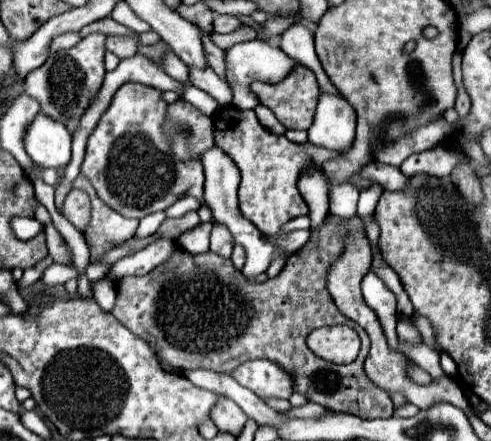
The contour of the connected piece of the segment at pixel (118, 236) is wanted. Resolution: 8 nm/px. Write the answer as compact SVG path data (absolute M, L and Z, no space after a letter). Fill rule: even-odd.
M78 176L72 182L72 188L84 190L92 202L92 216L90 216L90 224L84 230L84 238L90 248L90 264L94 264L108 250L132 238L138 228L139 220L124 218L118 212L112 212L112 208L104 206L102 200L96 196L92 184L88 184L84 176Z

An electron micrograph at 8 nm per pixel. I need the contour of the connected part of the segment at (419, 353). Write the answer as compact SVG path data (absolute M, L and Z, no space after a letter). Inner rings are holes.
M400 342L400 352L404 352L410 360L414 360L420 368L424 368L432 378L442 376L442 368L440 368L440 360L438 360L438 352L420 344L420 346L406 346Z

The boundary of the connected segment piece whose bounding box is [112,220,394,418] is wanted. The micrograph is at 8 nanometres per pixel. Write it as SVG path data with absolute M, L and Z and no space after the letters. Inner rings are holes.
M324 220L316 230L316 244L310 240L288 258L278 276L262 284L248 284L228 258L214 252L192 256L176 248L172 258L150 274L122 278L112 312L132 334L146 340L172 370L206 368L230 372L246 358L268 358L290 372L294 390L300 390L310 402L360 418L389 418L394 413L389 394L362 370L368 354L368 334L338 312L326 288L328 270L344 250L344 236L348 236L344 224ZM324 324L346 324L358 332L362 348L354 362L346 366L316 366L316 356L306 348L306 336Z

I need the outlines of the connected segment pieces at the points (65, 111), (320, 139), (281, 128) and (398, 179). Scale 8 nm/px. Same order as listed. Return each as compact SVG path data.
M92 32L76 46L52 54L40 68L28 74L24 80L24 90L40 102L40 110L44 114L66 122L68 116L80 116L80 112L84 112L88 106L88 96L92 96L92 92L98 92L104 80L104 42L106 34Z
M324 92L318 100L314 122L308 128L308 140L314 146L342 154L348 148L352 148L354 138L356 138L354 108L342 96Z
M258 104L258 106L254 108L254 112L256 112L260 124L264 124L264 128L268 128L270 132L274 132L274 134L284 134L284 132L286 132L286 126L280 124L280 122L276 120L276 116L272 114L272 110L268 110L266 106Z
M372 160L372 164L368 162L360 172L358 172L358 178L362 180L376 180L384 190L402 190L408 182L408 178L394 166L386 166L386 164L380 164L378 160Z

